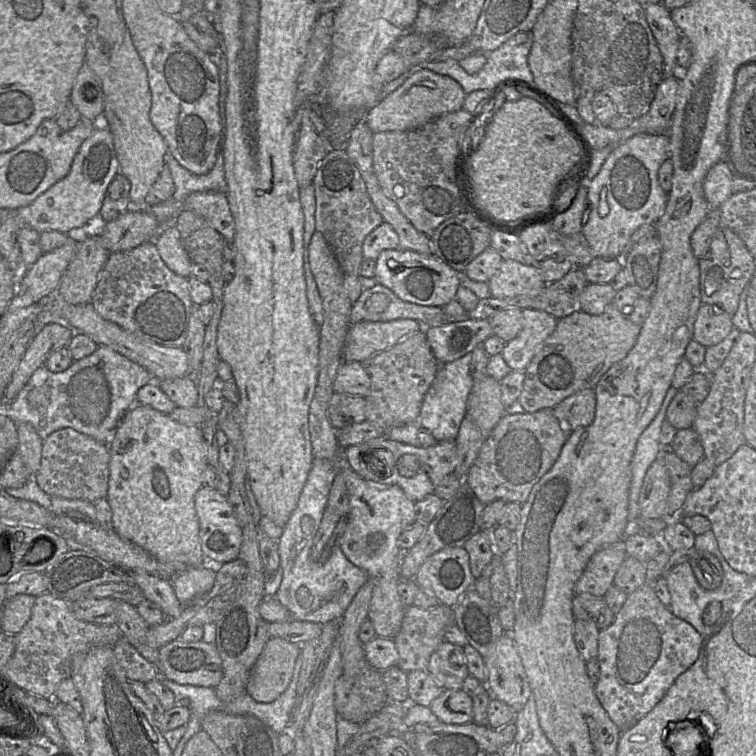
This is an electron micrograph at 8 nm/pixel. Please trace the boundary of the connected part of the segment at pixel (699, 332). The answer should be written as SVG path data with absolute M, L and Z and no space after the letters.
M701 303L692 339L708 348L724 340L733 328L732 317L719 306Z

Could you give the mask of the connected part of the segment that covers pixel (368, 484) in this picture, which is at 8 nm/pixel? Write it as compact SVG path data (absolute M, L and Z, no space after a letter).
M343 465L341 471L349 496L348 524L339 547L346 558L364 570L373 584L368 618L376 636L393 639L399 632L405 606L398 594L399 566L403 552L397 544L401 532L415 519L415 502L396 485L368 481Z

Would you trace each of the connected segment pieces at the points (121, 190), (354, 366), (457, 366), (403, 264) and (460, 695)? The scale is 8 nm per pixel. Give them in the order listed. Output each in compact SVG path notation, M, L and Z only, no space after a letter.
M118 172L114 176L99 211L99 221L109 223L130 210L130 187L129 180L123 174Z
M342 361L333 382L333 392L366 397L370 392L370 377L359 361Z
M467 353L452 362L441 364L424 396L417 423L421 428L428 430L437 442L454 441L467 414L467 400L474 383L470 375L471 360L471 353Z
M386 249L375 260L377 283L389 288L403 301L423 305L443 307L455 299L460 285L458 271L434 255L423 255L413 250Z
M444 689L429 705L440 722L461 725L473 720L472 697L462 689Z

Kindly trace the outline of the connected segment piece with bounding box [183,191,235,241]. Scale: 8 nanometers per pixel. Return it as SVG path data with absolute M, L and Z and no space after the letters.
M193 192L184 200L183 209L190 210L203 218L225 240L234 240L235 222L224 193Z

